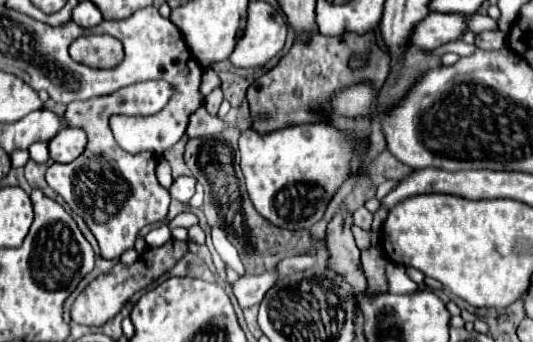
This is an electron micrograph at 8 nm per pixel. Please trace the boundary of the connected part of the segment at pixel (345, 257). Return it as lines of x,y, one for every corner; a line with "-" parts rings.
338,211
334,219
328,223
328,229
326,229
326,241
330,251
328,265
346,275
346,279
354,287
356,297
360,299
366,287
366,277
360,269
360,249
354,243
350,227
352,227
352,213

